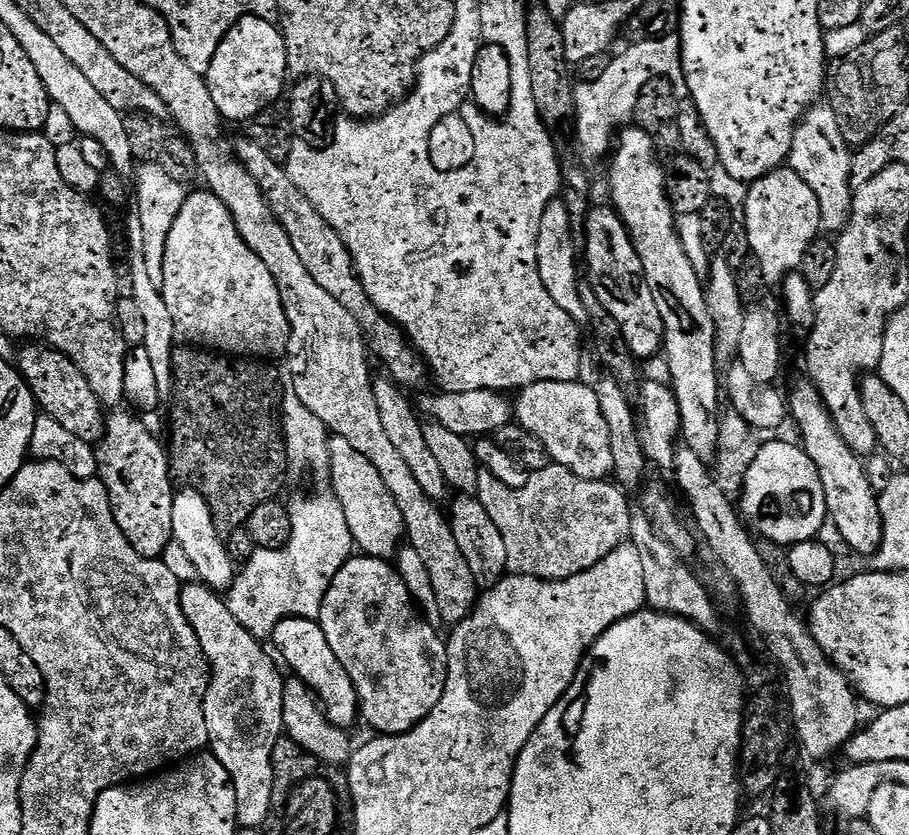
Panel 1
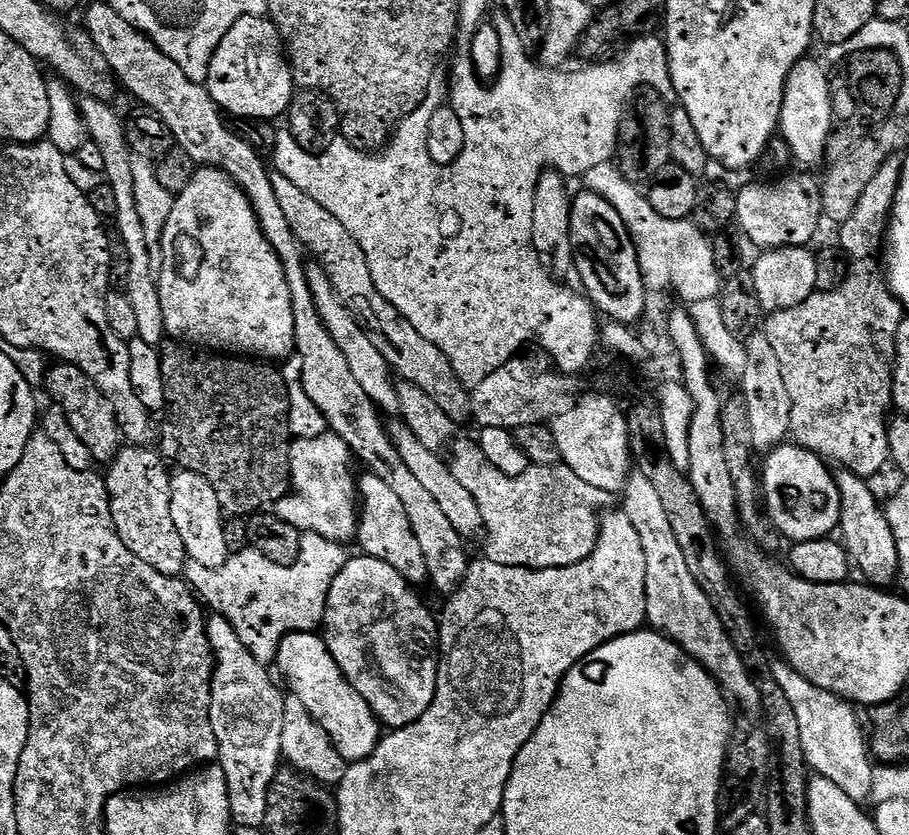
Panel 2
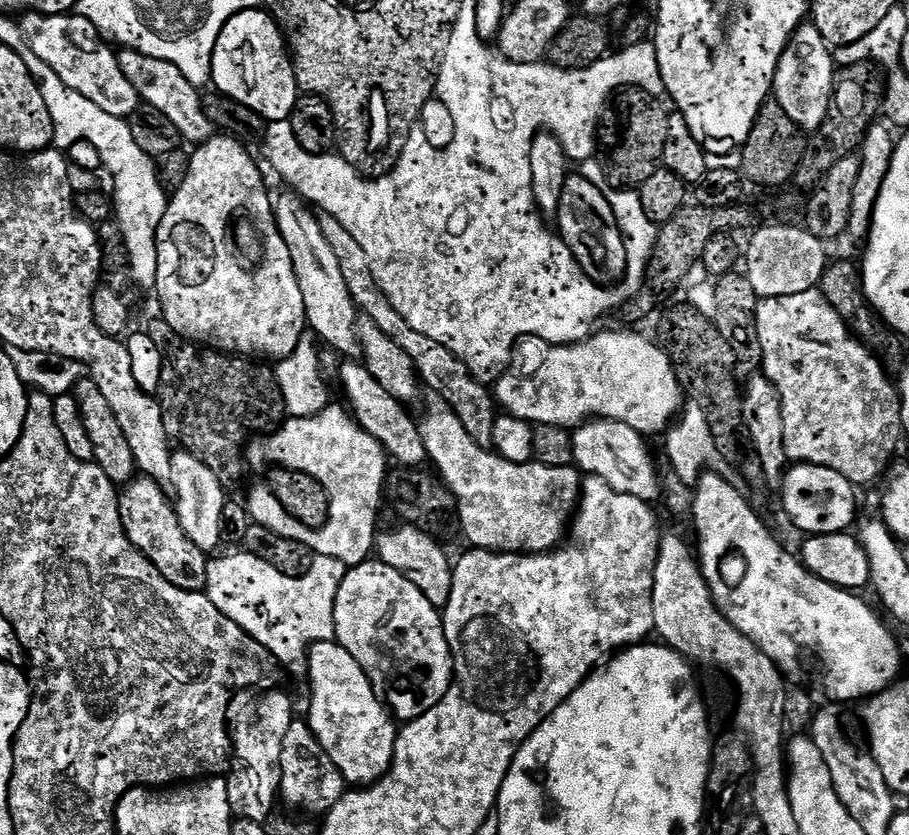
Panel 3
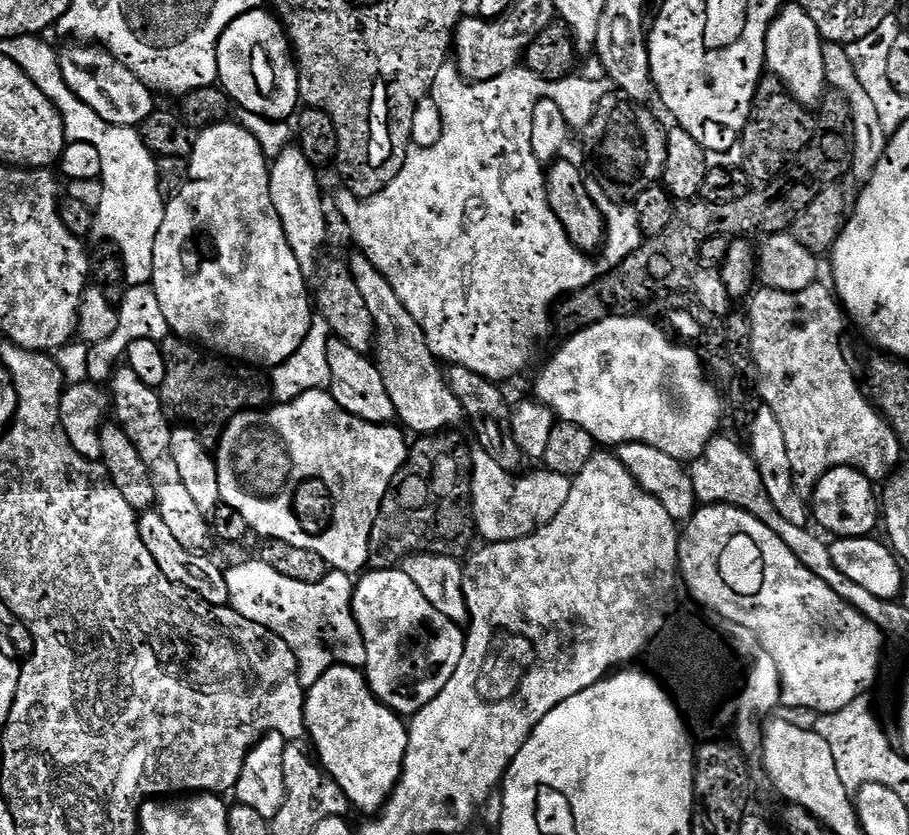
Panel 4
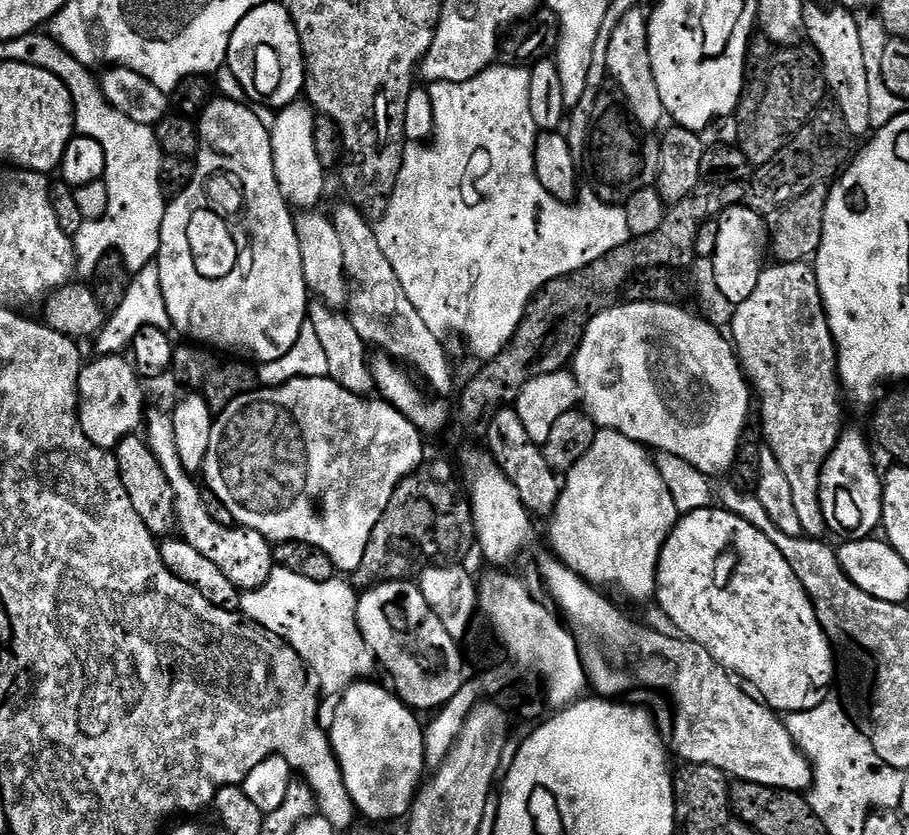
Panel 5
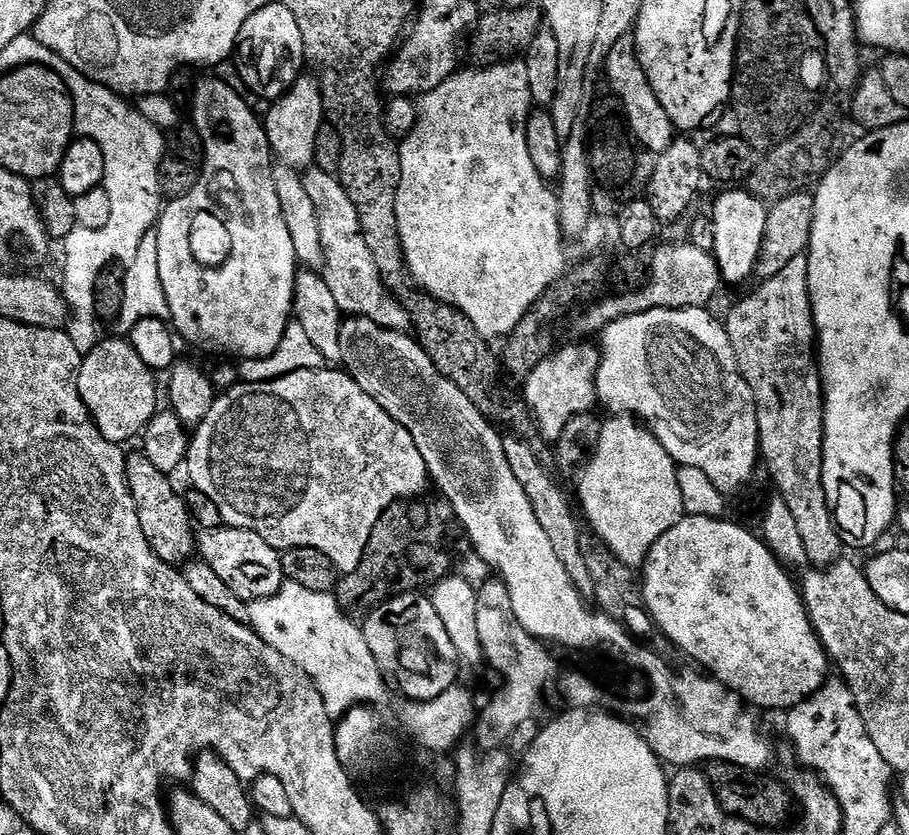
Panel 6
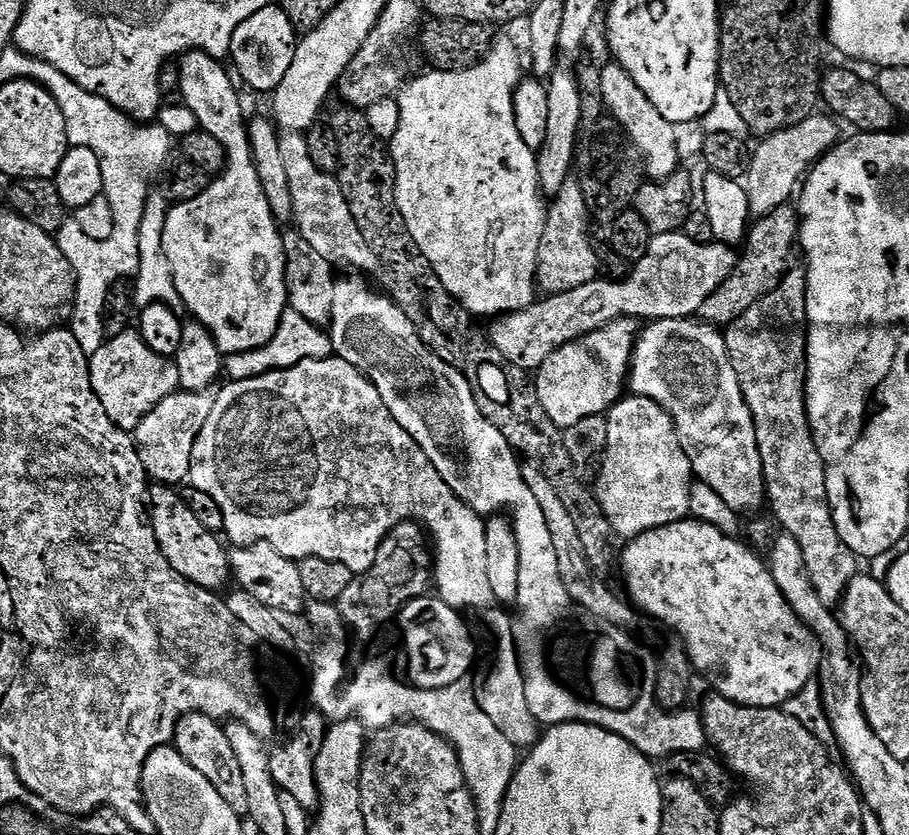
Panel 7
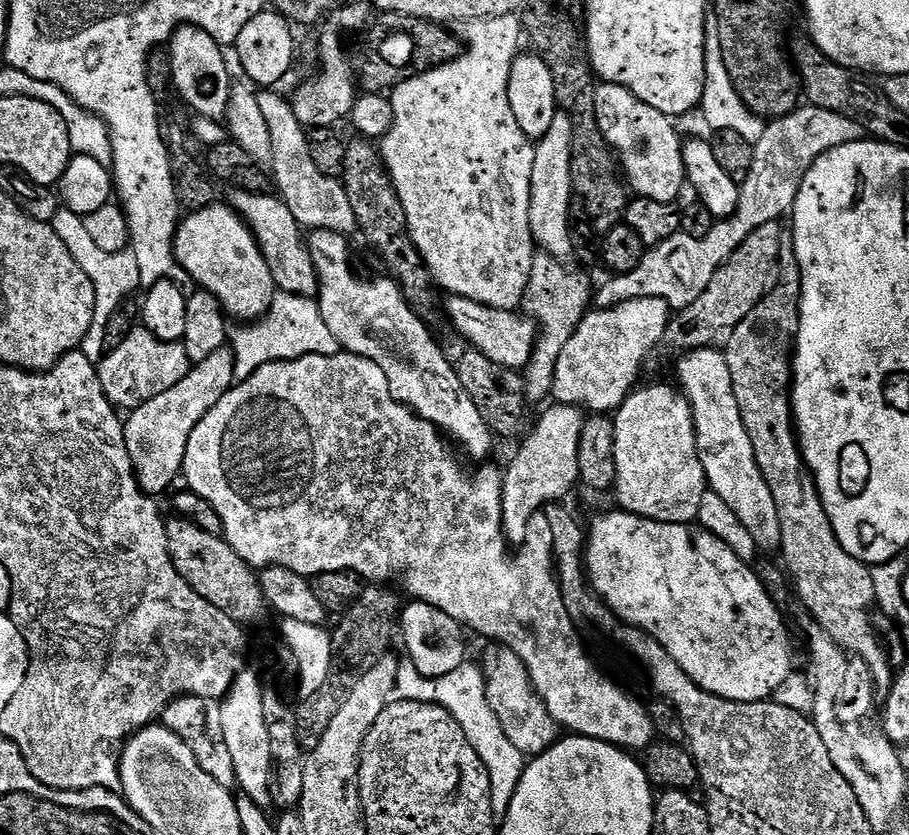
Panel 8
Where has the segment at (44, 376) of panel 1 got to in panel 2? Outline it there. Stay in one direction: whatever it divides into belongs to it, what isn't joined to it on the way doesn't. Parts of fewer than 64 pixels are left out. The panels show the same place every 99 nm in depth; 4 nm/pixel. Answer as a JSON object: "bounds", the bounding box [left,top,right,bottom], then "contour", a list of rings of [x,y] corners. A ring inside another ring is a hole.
{"bounds":[44,362,126,466],"contour":[[[56,362],[53,365],[44,380],[49,394],[52,395],[51,403],[60,408],[62,414],[66,414],[70,430],[74,430],[74,434],[78,434],[78,438],[86,445],[86,450],[90,450],[93,461],[101,466],[111,464],[112,459],[126,444],[123,434],[120,433],[118,418],[114,418],[114,406],[110,406],[106,394],[98,390],[96,383],[81,368],[63,362]]]}

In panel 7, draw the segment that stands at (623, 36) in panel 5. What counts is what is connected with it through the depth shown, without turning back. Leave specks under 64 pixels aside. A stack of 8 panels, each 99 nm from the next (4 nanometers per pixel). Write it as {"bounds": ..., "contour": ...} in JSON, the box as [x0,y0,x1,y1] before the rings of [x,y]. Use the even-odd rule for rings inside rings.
{"bounds":[600,62,681,181],"contour":[[[615,62],[605,63],[600,69],[602,78],[602,98],[604,106],[608,109],[608,114],[614,117],[624,129],[624,135],[629,136],[632,144],[640,152],[640,157],[644,159],[644,171],[649,181],[665,180],[670,178],[681,167],[680,148],[676,145],[677,125],[666,122],[658,110],[654,110],[654,102],[638,90],[634,78],[626,74],[626,70]]]}

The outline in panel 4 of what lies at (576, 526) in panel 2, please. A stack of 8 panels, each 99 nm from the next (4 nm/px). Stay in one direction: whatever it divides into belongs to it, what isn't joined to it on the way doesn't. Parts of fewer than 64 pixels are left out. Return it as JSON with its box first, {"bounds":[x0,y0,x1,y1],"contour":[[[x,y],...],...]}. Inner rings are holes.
{"bounds":[350,254,570,542],"contour":[[[356,254],[350,260],[350,267],[376,327],[374,360],[382,373],[382,382],[386,382],[390,402],[394,402],[396,420],[409,433],[415,434],[440,434],[455,429],[452,428],[455,424],[465,423],[464,411],[458,398],[454,398],[454,390],[450,390],[445,369],[430,350],[418,322],[414,322],[406,306],[402,306],[398,294],[394,294],[394,286],[386,282],[384,275],[363,254]],[[473,447],[472,472],[470,468],[470,491],[472,494],[472,518],[474,528],[480,532],[488,542],[497,540],[517,540],[537,532],[542,526],[546,526],[558,514],[558,510],[566,504],[566,498],[570,496],[569,477],[539,470],[529,476],[507,472],[490,458],[490,454],[484,448]]]}

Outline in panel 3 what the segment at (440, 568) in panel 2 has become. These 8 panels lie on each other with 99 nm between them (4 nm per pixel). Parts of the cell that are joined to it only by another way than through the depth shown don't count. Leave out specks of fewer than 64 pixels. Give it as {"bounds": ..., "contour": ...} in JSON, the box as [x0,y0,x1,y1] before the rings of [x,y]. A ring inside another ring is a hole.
{"bounds":[119,50,214,146],"contour":[[[131,50],[121,51],[119,60],[122,73],[126,74],[126,78],[140,95],[141,101],[147,107],[166,114],[166,118],[170,118],[170,122],[174,122],[181,141],[188,143],[189,140],[192,146],[199,146],[204,141],[212,139],[214,129],[210,118],[206,118],[204,113],[201,93],[198,91],[197,85],[191,84],[182,74],[182,70],[178,70],[178,66],[174,66],[170,62],[162,62],[158,58],[143,56],[142,53]]]}

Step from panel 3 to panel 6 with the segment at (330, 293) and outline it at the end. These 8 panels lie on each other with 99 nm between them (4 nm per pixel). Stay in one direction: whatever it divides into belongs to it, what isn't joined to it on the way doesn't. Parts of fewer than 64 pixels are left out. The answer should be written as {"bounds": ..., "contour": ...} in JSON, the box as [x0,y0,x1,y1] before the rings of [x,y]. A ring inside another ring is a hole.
{"bounds":[262,75,326,170],"contour":[[[301,75],[269,108],[272,109],[269,110],[268,117],[263,117],[262,123],[272,147],[273,157],[286,168],[307,170],[313,167],[314,142],[318,138],[318,130],[326,120],[319,83],[314,82],[311,75]]]}

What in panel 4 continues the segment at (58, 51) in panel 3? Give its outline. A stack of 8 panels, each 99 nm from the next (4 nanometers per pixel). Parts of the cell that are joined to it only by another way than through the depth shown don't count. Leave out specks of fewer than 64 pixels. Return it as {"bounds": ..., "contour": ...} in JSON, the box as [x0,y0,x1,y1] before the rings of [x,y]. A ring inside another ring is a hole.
{"bounds":[59,40,156,128],"contour":[[[72,40],[59,54],[63,80],[71,92],[107,124],[136,128],[156,111],[153,89],[103,45]]]}

